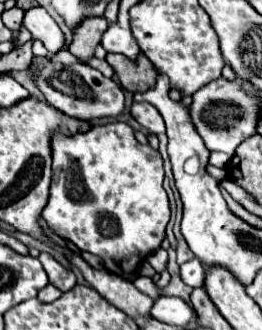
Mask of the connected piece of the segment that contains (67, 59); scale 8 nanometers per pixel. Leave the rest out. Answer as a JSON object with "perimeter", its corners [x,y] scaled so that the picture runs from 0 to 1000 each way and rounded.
{"perimeter":[[[240,94],[240,100],[248,106],[248,124],[252,124],[248,136],[252,139],[244,142],[244,148],[225,155],[225,161],[210,164],[198,173],[198,185],[229,188],[240,197],[275,197],[286,191],[305,191],[309,185],[294,173],[275,167],[256,145],[256,118],[263,118],[263,106],[256,106],[256,100],[248,100],[248,94]]]}

